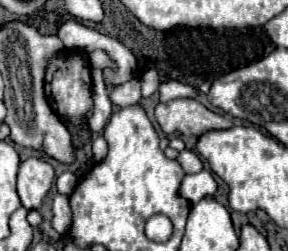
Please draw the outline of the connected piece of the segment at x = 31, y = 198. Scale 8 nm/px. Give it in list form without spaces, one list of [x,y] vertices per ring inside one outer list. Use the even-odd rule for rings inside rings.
[[[27,157],[25,161],[21,161],[17,173],[17,193],[23,207],[39,209],[53,185],[53,179],[53,167],[47,161],[37,157]]]

